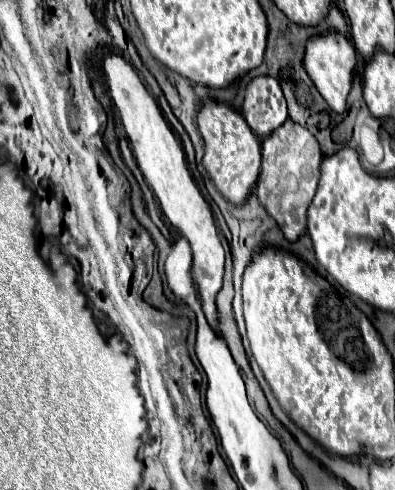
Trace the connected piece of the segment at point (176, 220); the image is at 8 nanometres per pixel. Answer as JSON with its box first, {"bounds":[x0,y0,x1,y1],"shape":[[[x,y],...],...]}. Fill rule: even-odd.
{"bounds":[103,54,225,334],"shape":[[[119,54],[107,56],[103,62],[103,68],[107,74],[111,98],[119,110],[119,116],[121,116],[121,122],[125,126],[125,132],[127,132],[127,138],[131,142],[137,164],[139,164],[145,180],[147,180],[147,184],[151,186],[153,194],[157,196],[159,206],[161,206],[163,214],[167,216],[167,220],[171,222],[171,226],[183,238],[187,238],[187,242],[191,244],[193,278],[195,278],[197,288],[199,288],[203,312],[205,312],[209,326],[219,334],[219,320],[217,320],[219,316],[217,316],[217,306],[215,306],[215,296],[221,290],[221,282],[223,282],[225,252],[223,252],[223,246],[221,246],[221,240],[219,240],[219,234],[217,234],[217,228],[213,222],[211,208],[191,178],[191,172],[189,172],[187,162],[185,162],[185,152],[183,152],[177,136],[169,128],[157,102],[153,100],[153,96],[143,86],[135,68]]]}

